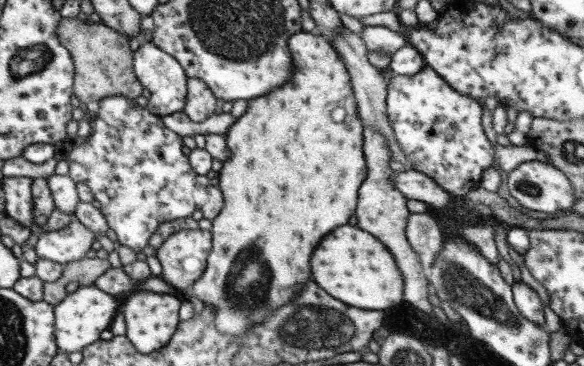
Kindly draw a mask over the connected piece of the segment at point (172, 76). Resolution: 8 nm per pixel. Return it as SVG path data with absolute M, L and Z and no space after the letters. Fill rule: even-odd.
M143 41L133 54L133 68L143 87L150 91L147 108L150 113L161 117L183 111L187 98L187 79L185 69L168 52L158 48L152 41Z

